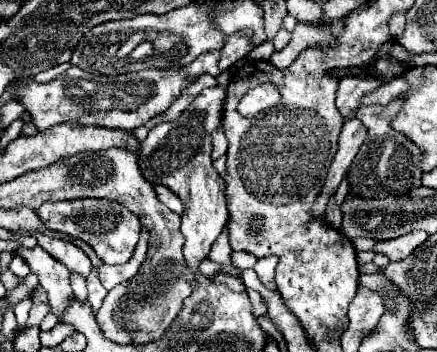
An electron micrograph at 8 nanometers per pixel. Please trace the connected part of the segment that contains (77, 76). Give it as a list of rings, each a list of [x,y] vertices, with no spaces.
[[[202,53],[196,61],[182,69],[144,69],[132,75],[120,77],[104,77],[82,71],[78,67],[70,67],[58,79],[38,85],[34,79],[22,79],[16,87],[16,97],[26,105],[26,111],[32,115],[34,125],[42,133],[44,129],[58,123],[80,123],[80,125],[100,125],[106,129],[124,129],[132,131],[152,119],[156,113],[168,109],[168,105],[180,95],[180,91],[194,81],[202,73],[220,75],[218,69],[220,53]]]

